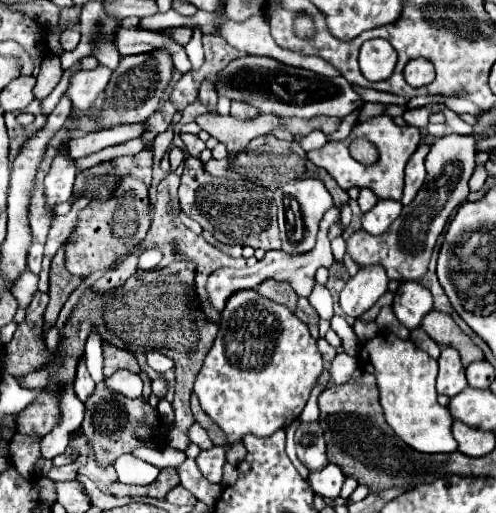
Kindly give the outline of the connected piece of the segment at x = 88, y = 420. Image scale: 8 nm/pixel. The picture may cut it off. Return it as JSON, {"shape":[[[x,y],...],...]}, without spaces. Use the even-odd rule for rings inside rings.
{"shape":[[[101,381],[101,383],[97,383],[95,391],[85,401],[85,419],[81,423],[81,433],[91,441],[95,463],[101,469],[107,469],[109,465],[115,463],[117,457],[121,457],[123,453],[131,453],[137,447],[149,447],[149,449],[163,447],[167,441],[167,429],[161,425],[165,425],[165,423],[161,421],[157,409],[149,405],[149,401],[145,401],[143,397],[131,399],[121,393],[115,393],[105,385],[105,381]],[[141,425],[151,427],[153,437],[149,441],[141,441],[141,439],[133,437],[133,431]]]}

